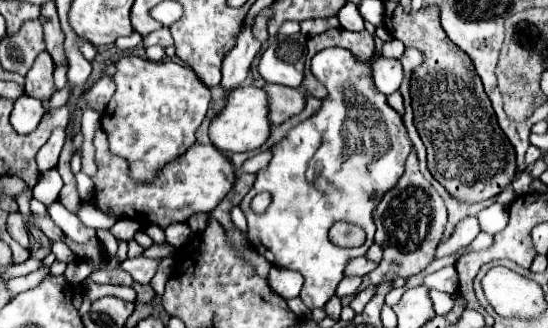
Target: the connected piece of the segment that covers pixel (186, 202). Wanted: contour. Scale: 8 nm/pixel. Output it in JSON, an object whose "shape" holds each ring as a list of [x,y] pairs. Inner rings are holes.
{"shape":[[[102,129],[96,131],[94,147],[98,163],[98,173],[96,177],[92,177],[96,185],[96,207],[116,219],[128,217],[136,219],[142,225],[158,225],[166,229],[170,223],[186,221],[192,213],[210,213],[230,193],[236,181],[232,161],[214,145],[194,143],[184,155],[168,163],[152,183],[136,183],[130,179],[128,163],[124,163],[124,159],[120,157],[110,155],[108,141]]]}

